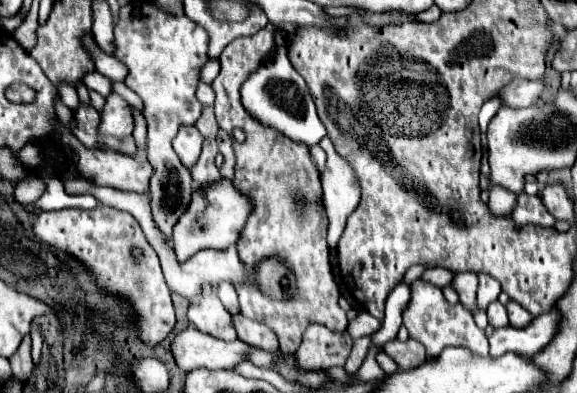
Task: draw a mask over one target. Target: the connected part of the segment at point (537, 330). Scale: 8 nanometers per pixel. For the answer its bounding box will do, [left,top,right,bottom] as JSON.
[488,307,560,357]

